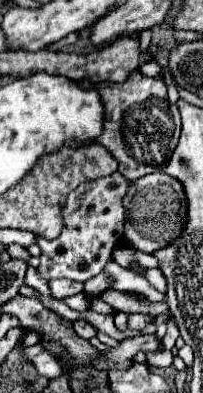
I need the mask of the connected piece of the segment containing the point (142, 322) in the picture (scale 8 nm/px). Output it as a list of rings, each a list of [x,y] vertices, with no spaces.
[[[142,313],[128,315],[128,327],[130,327],[130,329],[144,329],[150,321],[152,321],[150,315],[142,315]]]

